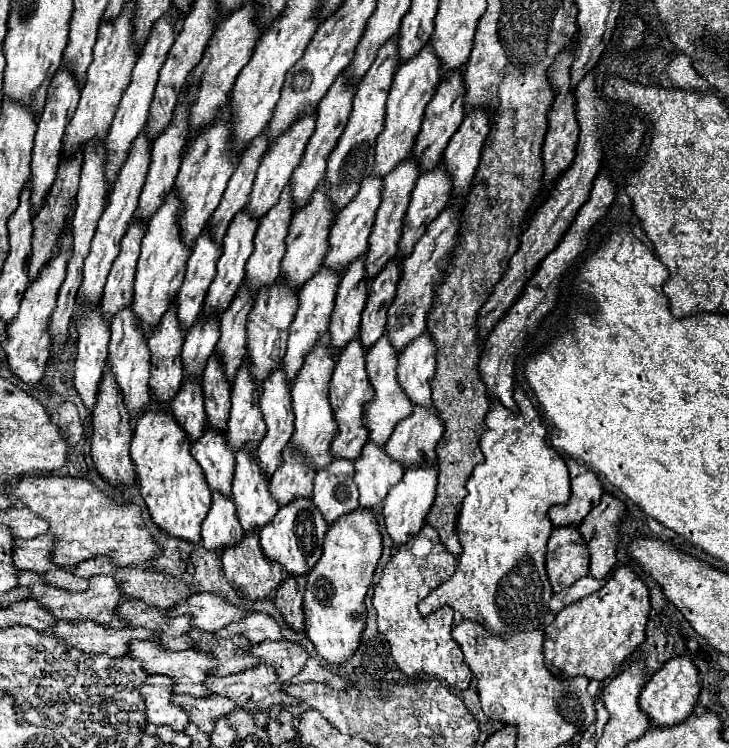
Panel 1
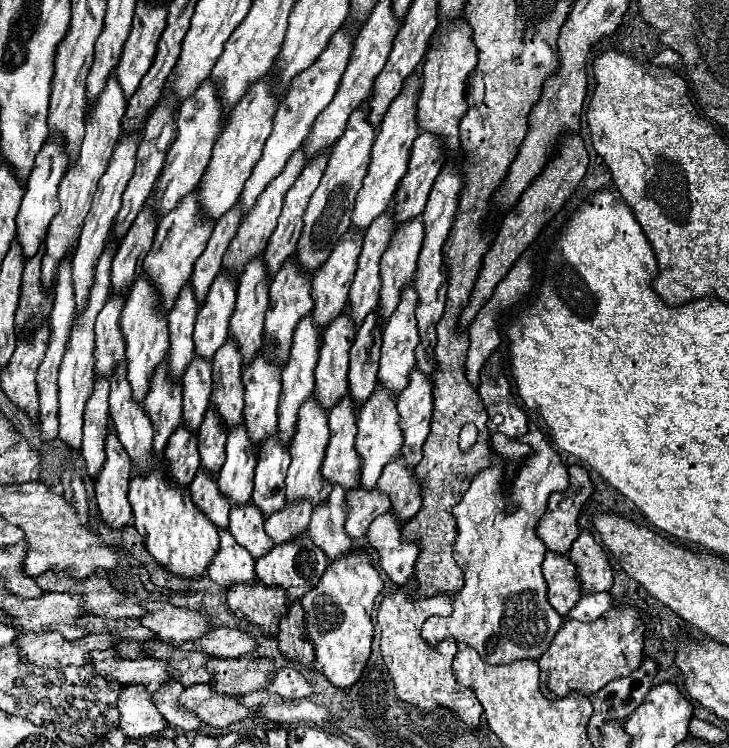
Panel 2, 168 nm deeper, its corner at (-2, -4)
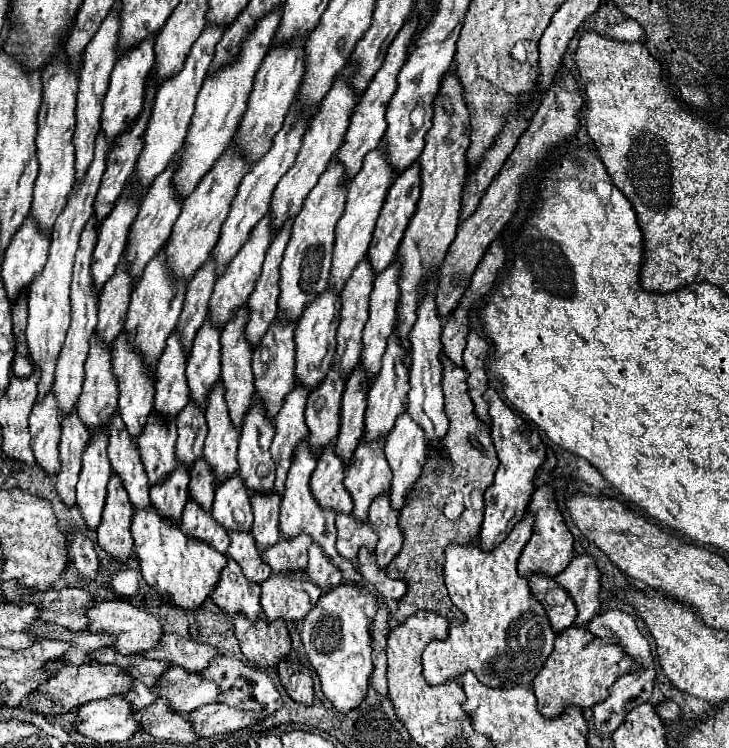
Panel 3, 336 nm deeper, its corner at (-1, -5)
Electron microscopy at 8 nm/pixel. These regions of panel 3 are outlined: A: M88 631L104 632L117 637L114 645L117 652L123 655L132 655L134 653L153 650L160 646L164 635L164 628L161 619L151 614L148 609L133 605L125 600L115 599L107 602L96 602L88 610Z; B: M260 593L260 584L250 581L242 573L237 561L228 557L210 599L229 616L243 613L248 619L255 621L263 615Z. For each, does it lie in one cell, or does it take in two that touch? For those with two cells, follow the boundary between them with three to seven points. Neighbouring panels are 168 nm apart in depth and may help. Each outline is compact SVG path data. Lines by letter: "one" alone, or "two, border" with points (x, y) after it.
A: one
B: one

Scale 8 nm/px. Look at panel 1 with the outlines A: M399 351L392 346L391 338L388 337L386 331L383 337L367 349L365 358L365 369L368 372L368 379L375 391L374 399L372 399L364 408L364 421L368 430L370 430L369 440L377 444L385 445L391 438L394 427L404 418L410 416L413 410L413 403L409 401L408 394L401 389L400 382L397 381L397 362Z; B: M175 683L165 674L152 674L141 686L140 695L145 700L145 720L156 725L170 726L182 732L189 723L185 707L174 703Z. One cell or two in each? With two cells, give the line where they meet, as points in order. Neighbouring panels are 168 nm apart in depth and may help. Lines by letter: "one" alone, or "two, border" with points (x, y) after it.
A: one
B: one

